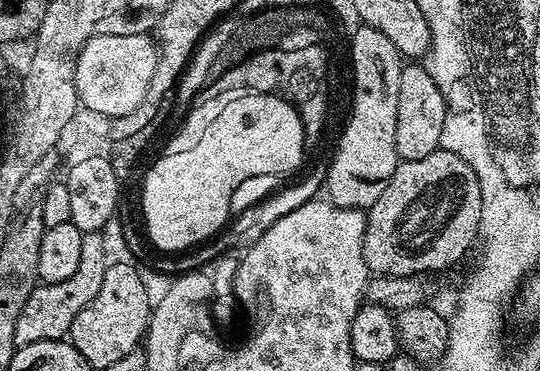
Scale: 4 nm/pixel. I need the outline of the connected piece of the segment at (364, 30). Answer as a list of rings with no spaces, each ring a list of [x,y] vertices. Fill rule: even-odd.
[[[361,24],[352,37],[352,118],[344,125],[340,133],[340,142],[336,145],[336,154],[332,162],[326,165],[326,185],[332,194],[332,204],[347,209],[371,209],[372,204],[386,191],[386,183],[390,183],[390,175],[394,175],[401,159],[396,154],[394,131],[398,128],[398,86],[402,79],[405,62],[394,43],[382,35],[374,27]]]

